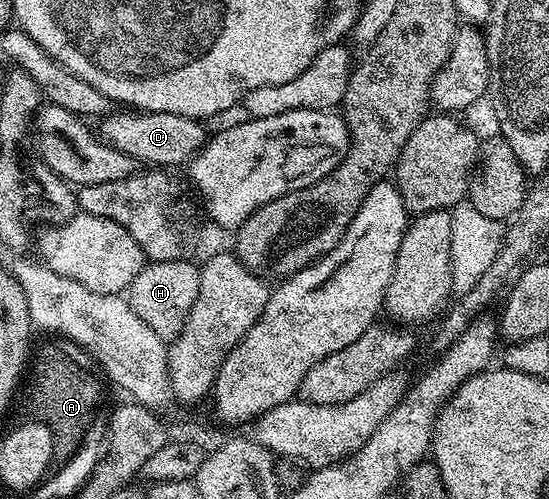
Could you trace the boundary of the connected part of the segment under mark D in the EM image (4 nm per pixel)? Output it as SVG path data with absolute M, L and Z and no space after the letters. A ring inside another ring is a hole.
M113 111L98 125L99 136L108 145L133 157L138 163L148 167L187 166L203 149L206 129L197 118L183 117L173 113L145 113L143 111Z

